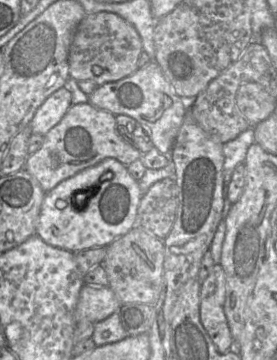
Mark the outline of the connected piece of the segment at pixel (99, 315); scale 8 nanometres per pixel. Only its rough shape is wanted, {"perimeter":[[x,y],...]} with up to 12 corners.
{"perimeter":[[84,284],[76,323],[102,321],[122,303],[108,286]]}

